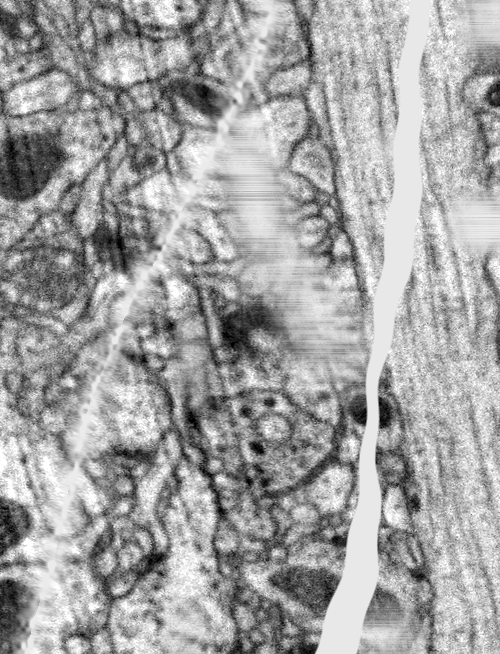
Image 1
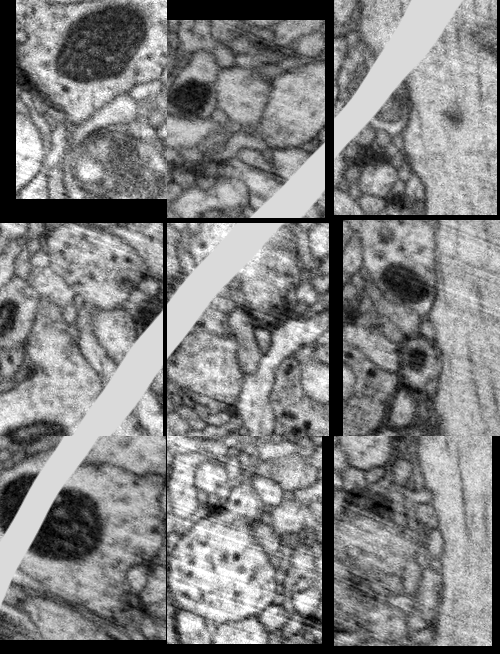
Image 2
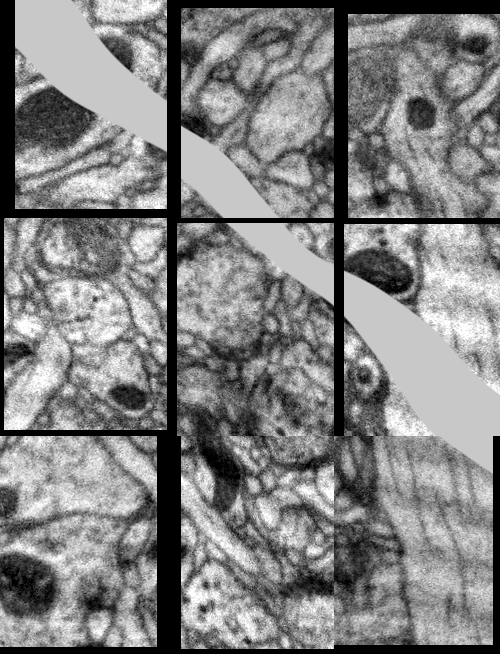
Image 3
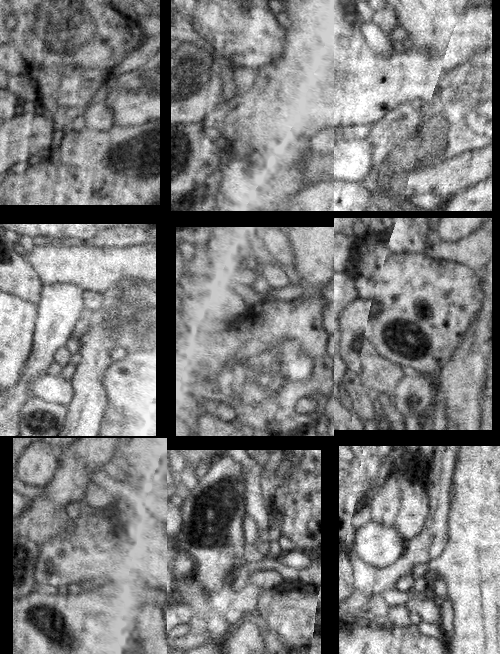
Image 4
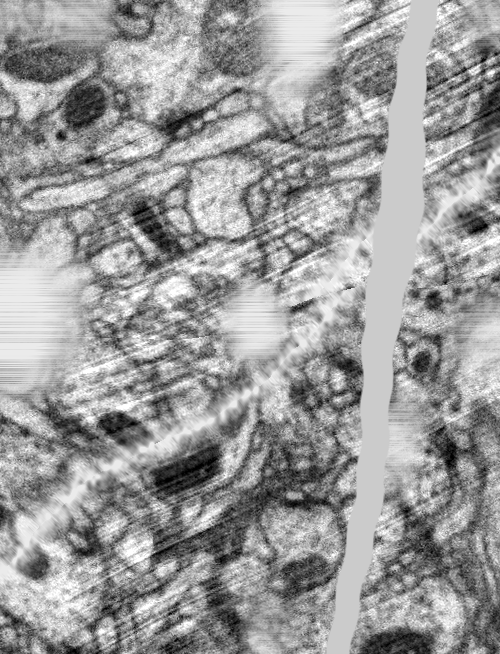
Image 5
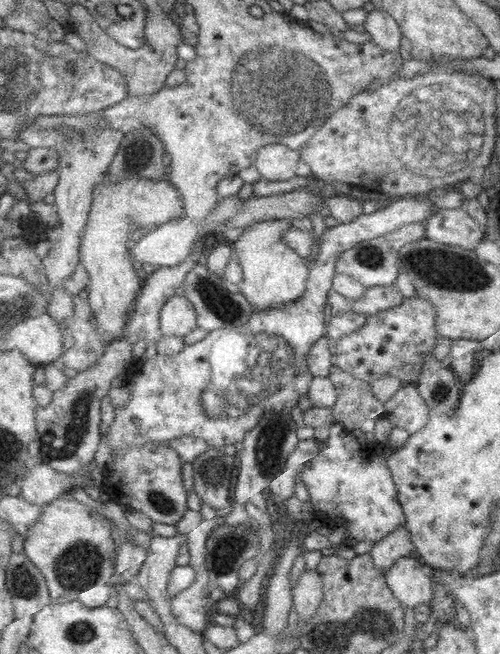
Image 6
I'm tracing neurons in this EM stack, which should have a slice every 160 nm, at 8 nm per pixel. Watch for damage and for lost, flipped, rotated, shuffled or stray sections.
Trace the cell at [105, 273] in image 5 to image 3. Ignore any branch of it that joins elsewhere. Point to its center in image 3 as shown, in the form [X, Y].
[145, 241]

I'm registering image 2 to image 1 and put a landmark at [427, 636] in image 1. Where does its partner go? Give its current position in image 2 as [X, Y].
[445, 588]

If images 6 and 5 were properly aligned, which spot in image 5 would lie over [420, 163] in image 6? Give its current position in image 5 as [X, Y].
[373, 115]

